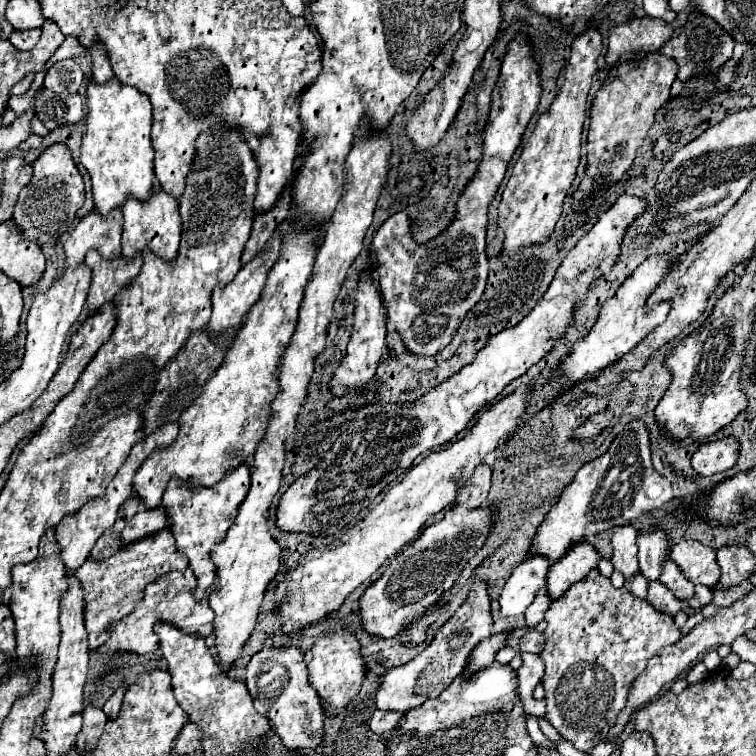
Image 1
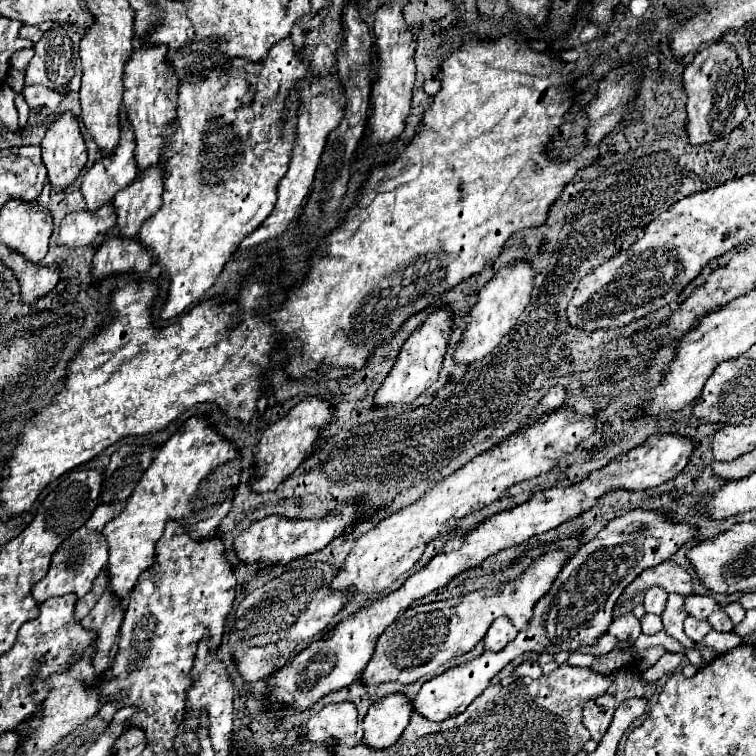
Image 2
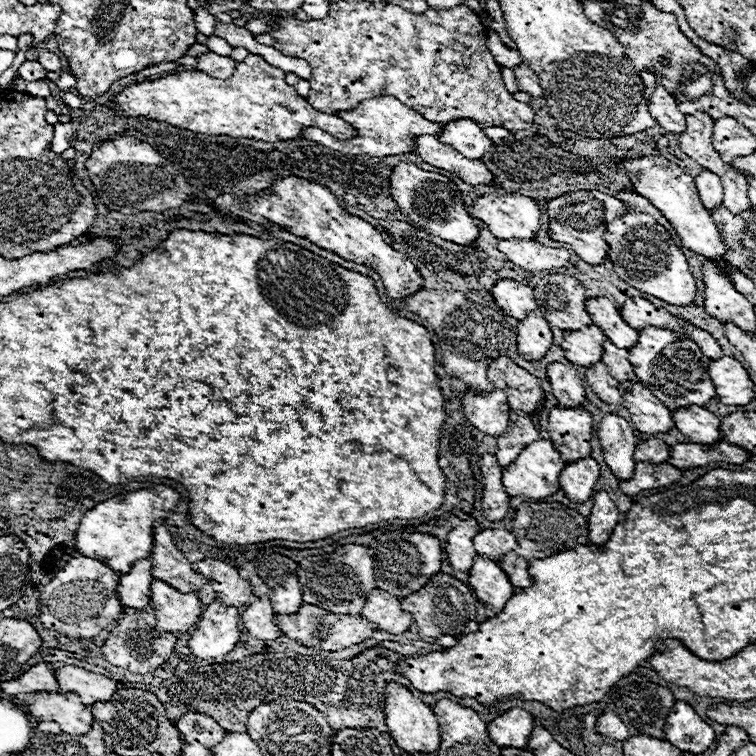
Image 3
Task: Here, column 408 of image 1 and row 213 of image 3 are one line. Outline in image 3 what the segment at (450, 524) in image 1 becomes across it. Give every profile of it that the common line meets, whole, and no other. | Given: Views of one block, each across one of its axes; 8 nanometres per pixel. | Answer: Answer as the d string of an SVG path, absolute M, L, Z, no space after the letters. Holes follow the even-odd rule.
M576 190L576 192L566 192L560 198L552 198L546 202L546 216L548 216L548 236L556 242L564 242L572 246L570 250L582 258L586 264L598 266L604 262L608 256L608 244L604 242L604 232L606 224L628 208L616 200L614 196L602 194L598 190Z

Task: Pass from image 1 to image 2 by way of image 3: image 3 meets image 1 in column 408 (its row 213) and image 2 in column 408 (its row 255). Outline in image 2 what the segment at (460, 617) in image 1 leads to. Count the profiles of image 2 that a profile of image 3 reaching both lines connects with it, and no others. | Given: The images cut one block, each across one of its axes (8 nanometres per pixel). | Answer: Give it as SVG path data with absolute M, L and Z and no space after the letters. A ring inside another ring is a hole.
M394 692L370 704L368 714L362 722L364 744L372 748L388 748L404 728L408 726L414 714L414 706L406 694Z

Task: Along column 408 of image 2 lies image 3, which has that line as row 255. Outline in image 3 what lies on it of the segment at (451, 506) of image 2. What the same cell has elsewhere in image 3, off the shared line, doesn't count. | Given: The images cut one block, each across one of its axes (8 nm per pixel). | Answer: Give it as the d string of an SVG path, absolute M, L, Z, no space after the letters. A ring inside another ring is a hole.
M498 240L498 250L526 272L544 272L566 266L570 252L564 248L546 248L534 240Z

